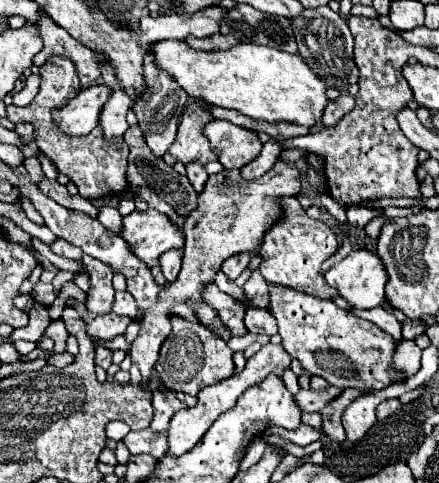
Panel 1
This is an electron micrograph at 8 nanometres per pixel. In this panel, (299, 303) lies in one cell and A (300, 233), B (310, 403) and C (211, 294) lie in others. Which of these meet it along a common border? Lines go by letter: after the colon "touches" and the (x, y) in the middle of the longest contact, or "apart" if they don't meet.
A: touches (300, 291)
B: touches (336, 386)
C: apart

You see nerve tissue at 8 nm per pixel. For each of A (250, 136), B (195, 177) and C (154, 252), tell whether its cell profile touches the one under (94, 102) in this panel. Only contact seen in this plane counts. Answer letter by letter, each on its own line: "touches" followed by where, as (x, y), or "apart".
A: apart
B: apart
C: apart

